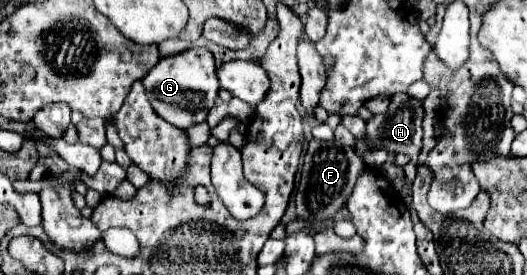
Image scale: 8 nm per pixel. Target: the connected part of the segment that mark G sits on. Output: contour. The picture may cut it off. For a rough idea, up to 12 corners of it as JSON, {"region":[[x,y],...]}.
{"region":[[205,45],[163,57],[143,77],[159,117],[199,125],[219,81]]}

